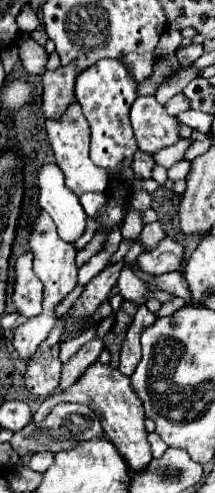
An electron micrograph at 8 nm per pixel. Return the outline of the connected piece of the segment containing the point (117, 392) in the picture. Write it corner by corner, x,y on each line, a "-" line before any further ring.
92,364
92,368
88,368
88,372
84,372
84,376
80,376
80,380
76,380
76,384
72,384
72,388
68,388
68,392
60,392
60,394
52,394
48,396
38,412
34,414
34,422
40,422
42,418
48,416
50,408
54,408
60,402
80,402
80,404
88,404
92,408
92,412
96,412
104,434
108,436
108,440
118,448
118,452
124,456
128,468
132,472
142,472
150,460
152,460
152,452
150,452
150,442
146,440
148,432
144,426
144,406
140,404
140,398
136,396
130,378
120,374
118,368
110,366
110,364

